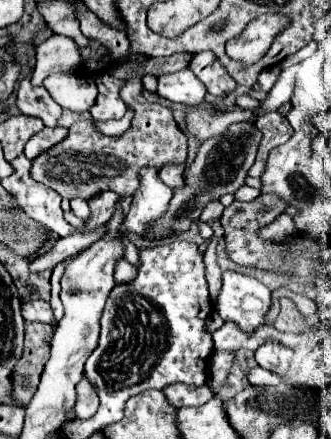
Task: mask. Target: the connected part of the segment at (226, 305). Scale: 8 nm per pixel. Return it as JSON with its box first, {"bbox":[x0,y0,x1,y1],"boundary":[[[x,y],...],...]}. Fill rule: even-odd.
{"bbox":[216,270,270,332],"boundary":[[[234,270],[222,272],[222,292],[216,298],[216,312],[220,314],[222,320],[236,322],[242,330],[252,332],[264,324],[264,314],[268,312],[268,308],[270,308],[270,290],[262,282]]]}

